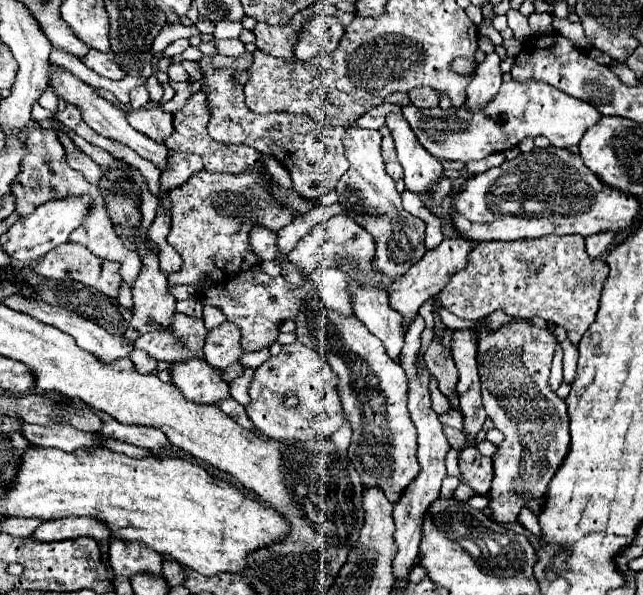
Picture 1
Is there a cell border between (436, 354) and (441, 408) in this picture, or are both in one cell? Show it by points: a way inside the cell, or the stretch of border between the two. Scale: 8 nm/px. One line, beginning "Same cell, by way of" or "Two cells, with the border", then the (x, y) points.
Two cells, with the border (431, 378), (436, 380), (438, 390), (448, 398), (451, 407)

